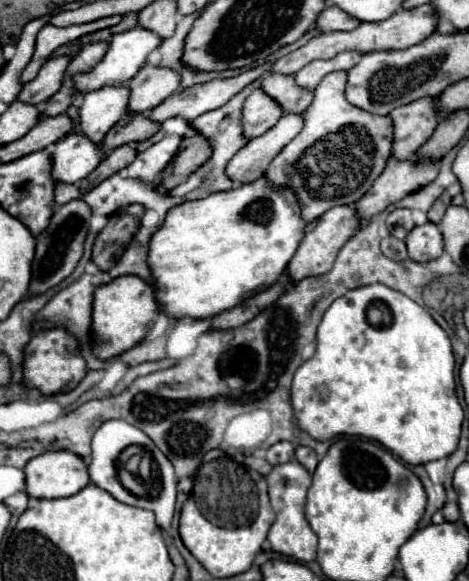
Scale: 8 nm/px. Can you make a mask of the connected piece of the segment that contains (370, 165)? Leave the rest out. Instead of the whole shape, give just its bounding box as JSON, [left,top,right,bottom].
[267,72,393,222]

